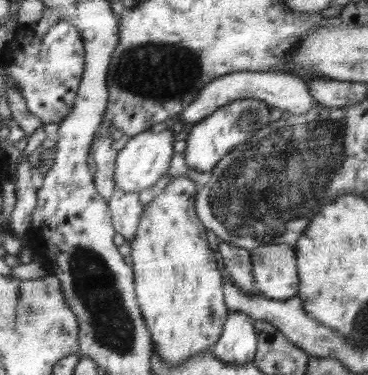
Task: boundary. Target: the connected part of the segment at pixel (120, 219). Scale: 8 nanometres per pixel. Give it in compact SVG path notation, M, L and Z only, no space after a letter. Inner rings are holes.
M115 188L109 199L108 207L115 232L122 234L125 242L131 241L135 237L139 217L145 209L145 205L139 200L138 193Z

